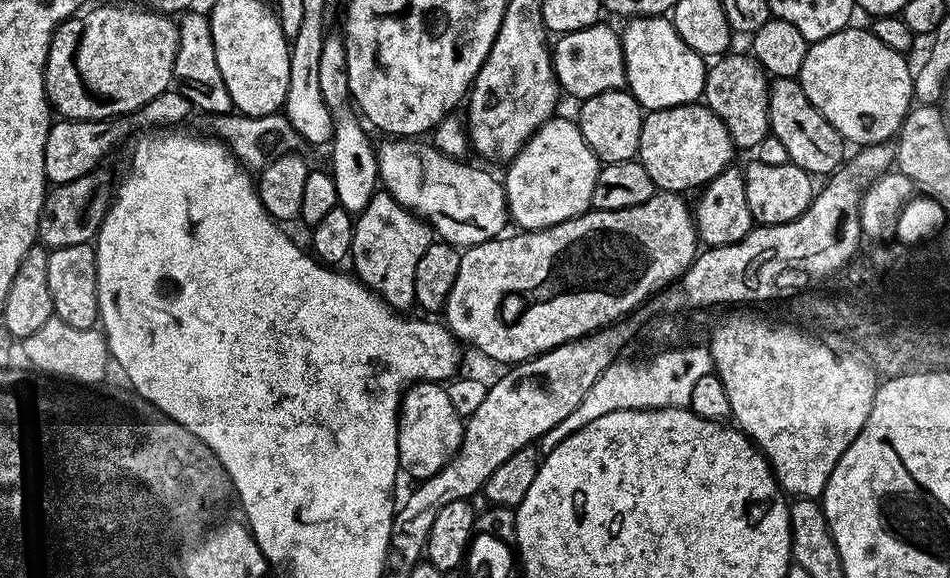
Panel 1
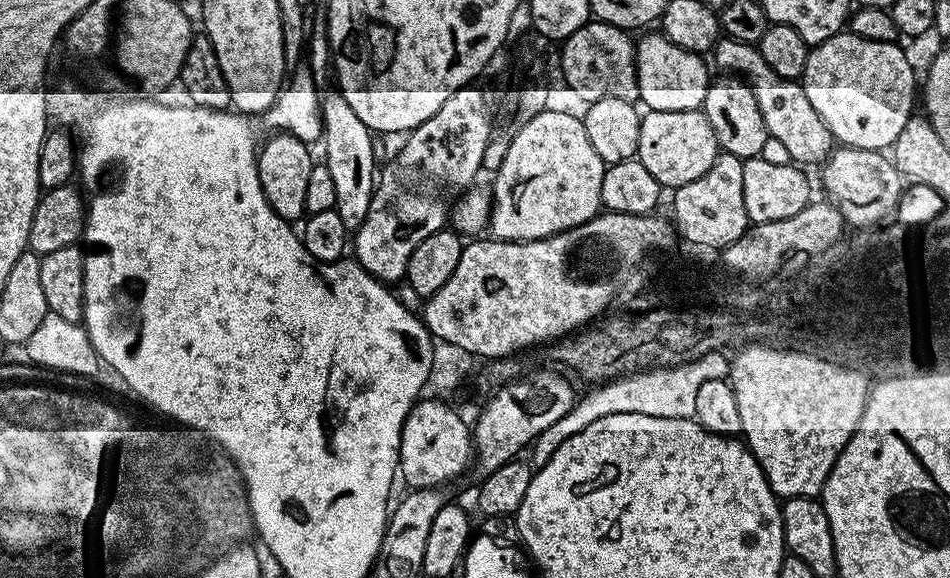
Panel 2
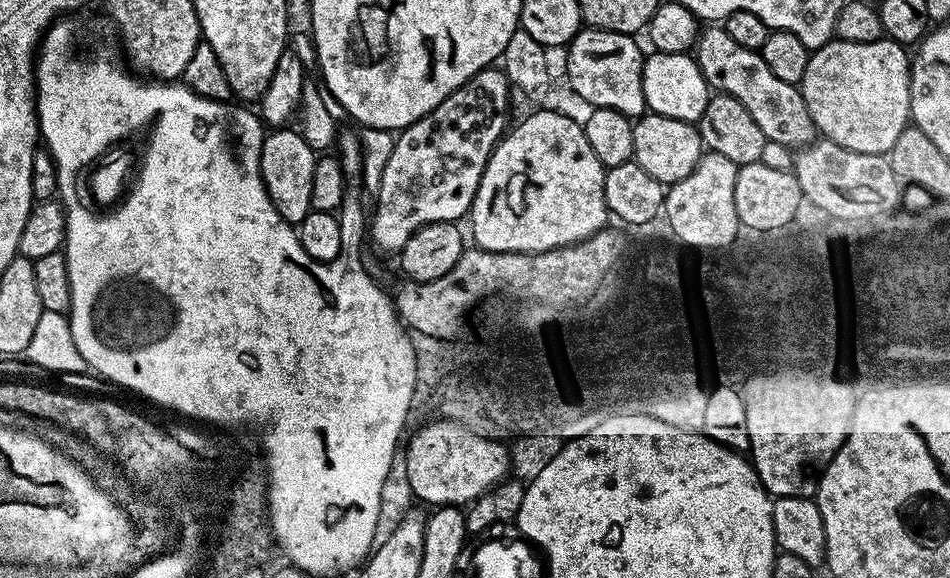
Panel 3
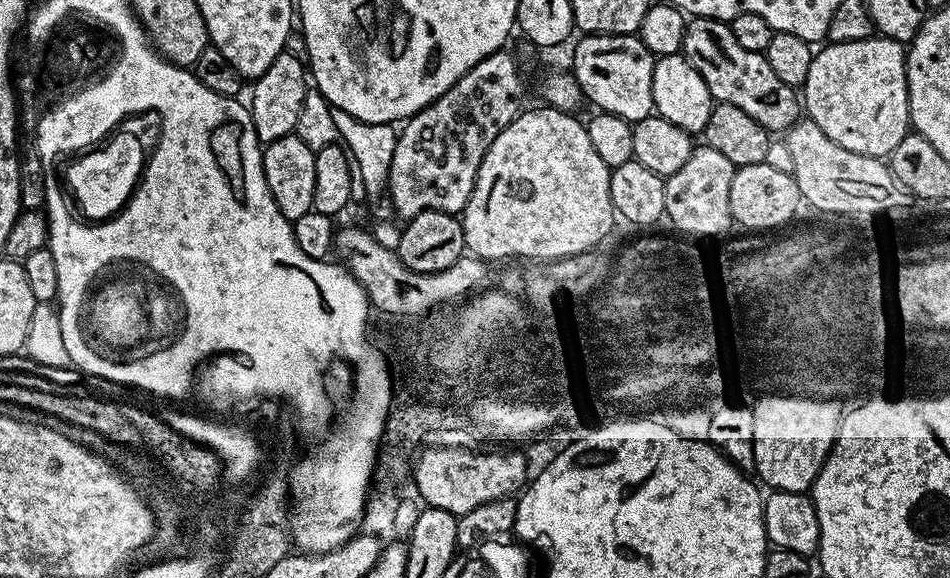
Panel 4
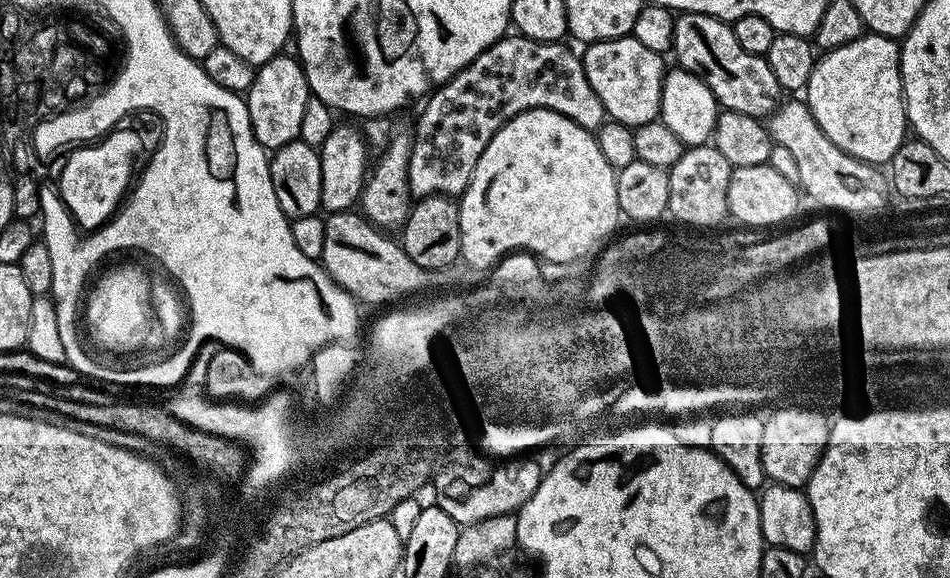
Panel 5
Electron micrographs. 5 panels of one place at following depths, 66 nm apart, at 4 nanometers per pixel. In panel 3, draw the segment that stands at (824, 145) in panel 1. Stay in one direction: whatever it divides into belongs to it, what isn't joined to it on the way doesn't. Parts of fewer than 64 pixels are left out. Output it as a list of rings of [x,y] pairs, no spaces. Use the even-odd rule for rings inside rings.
[[[708,26],[696,38],[694,59],[702,70],[704,80],[709,89],[725,96],[738,98],[746,110],[750,110],[750,118],[758,122],[765,140],[782,142],[782,146],[793,150],[807,148],[817,139],[818,129],[810,110],[804,101],[804,93],[797,85],[782,82],[782,78],[770,74],[770,66],[760,57],[759,51],[746,46],[738,46],[730,34],[726,34],[723,26]]]

